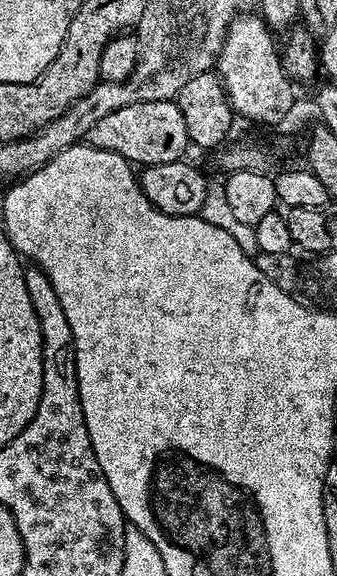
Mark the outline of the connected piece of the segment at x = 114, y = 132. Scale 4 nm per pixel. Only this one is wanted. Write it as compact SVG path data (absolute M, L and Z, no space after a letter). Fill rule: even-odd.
M174 99L124 105L124 109L116 109L116 113L108 113L108 117L96 121L96 125L88 129L85 142L96 149L116 153L131 165L142 167L164 165L168 161L182 159L186 147L191 146L188 129L184 129L184 116Z

